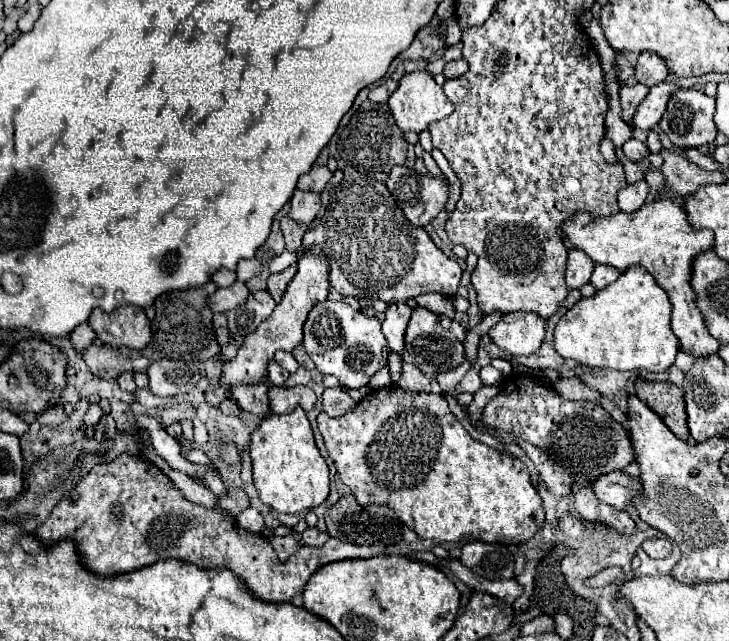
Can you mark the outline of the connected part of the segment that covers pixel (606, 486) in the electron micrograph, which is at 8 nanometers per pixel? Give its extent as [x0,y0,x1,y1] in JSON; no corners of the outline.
[592,470,640,510]

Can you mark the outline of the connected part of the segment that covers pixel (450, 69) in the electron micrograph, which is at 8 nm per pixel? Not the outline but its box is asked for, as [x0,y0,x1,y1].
[444,58,468,78]

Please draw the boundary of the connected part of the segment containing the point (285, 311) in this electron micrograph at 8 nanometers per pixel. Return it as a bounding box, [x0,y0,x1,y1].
[220,246,330,386]

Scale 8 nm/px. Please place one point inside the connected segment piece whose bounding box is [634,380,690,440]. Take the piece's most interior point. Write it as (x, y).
(667, 400)

